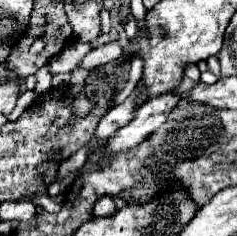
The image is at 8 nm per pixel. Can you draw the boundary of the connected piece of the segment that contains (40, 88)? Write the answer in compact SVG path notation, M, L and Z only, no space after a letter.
M46 65L44 69L40 69L40 71L36 73L36 87L34 87L34 93L36 93L36 95L48 93L48 89L50 89L50 79L52 79L52 75L50 75L50 69L48 69L48 65Z

